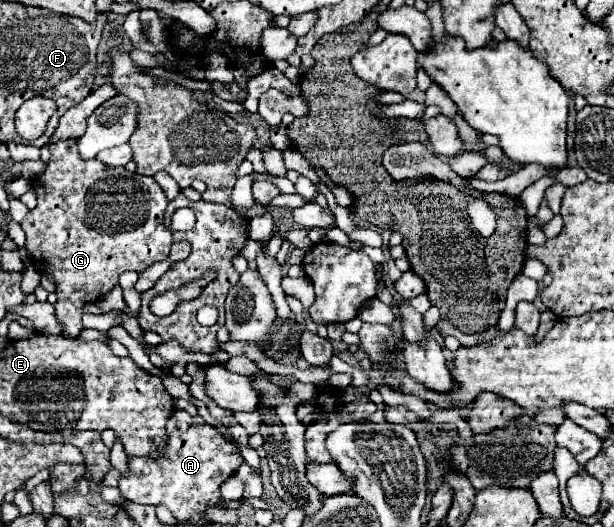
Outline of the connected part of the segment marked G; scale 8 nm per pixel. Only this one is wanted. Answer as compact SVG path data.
M77 140L53 142L49 146L51 158L41 174L31 180L31 188L37 194L37 206L21 222L27 234L27 252L35 268L41 274L49 274L57 282L57 304L55 316L61 326L63 338L77 338L83 332L83 306L93 304L109 294L117 284L119 276L127 270L143 272L151 264L167 260L173 244L171 230L163 226L163 214L169 204L161 186L141 174L121 172L121 168L105 166L99 160L83 160L77 152Z

